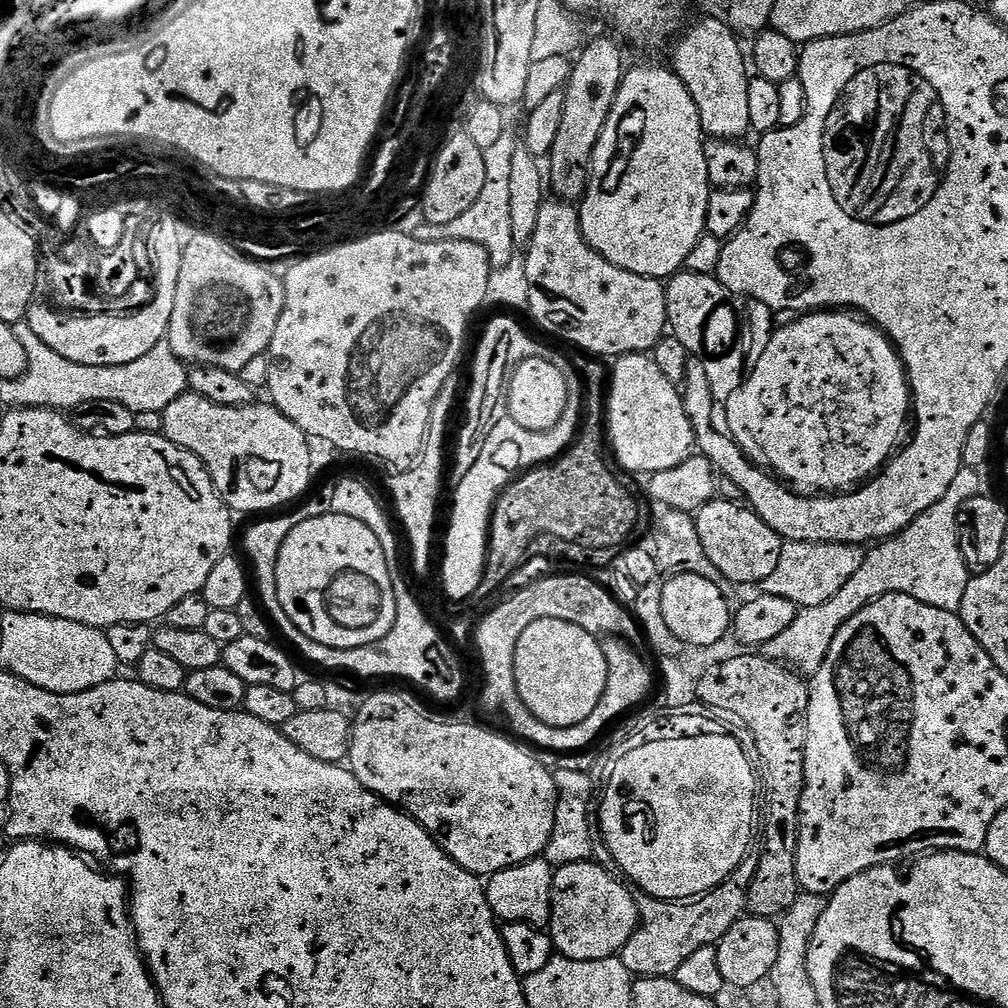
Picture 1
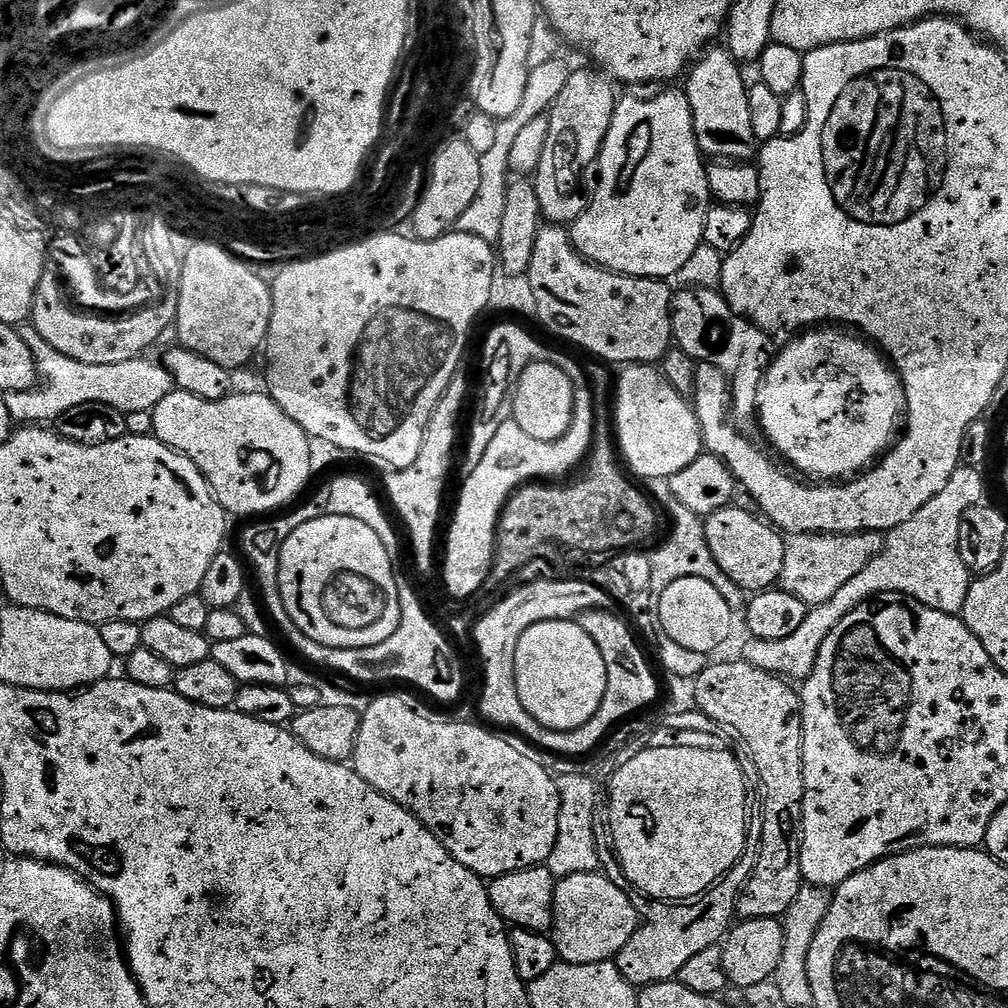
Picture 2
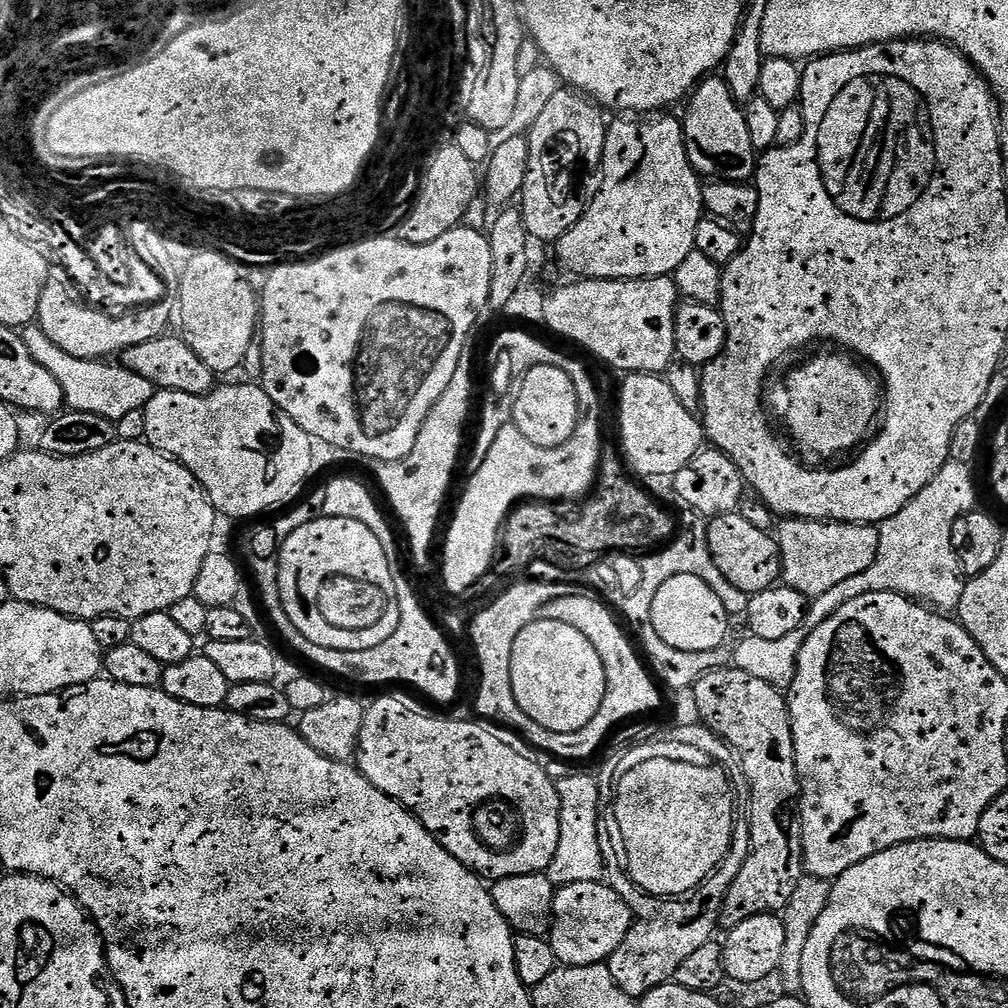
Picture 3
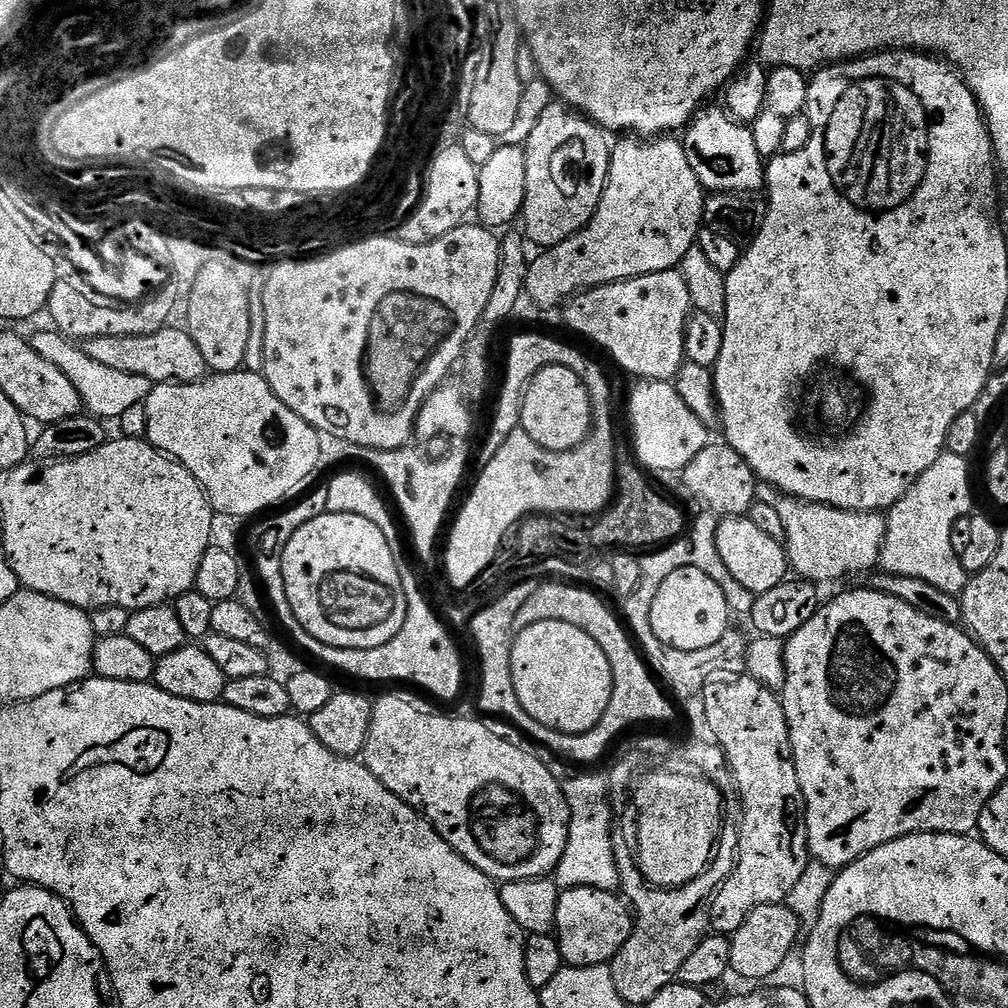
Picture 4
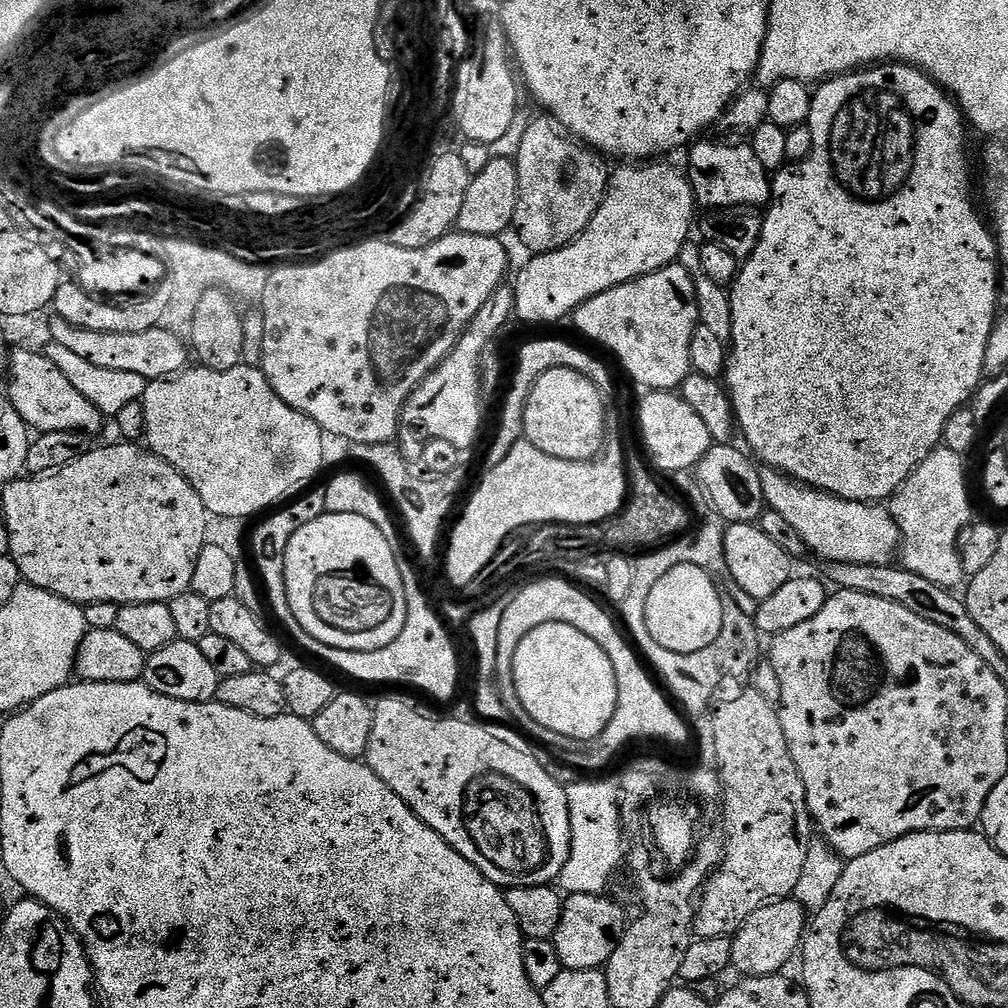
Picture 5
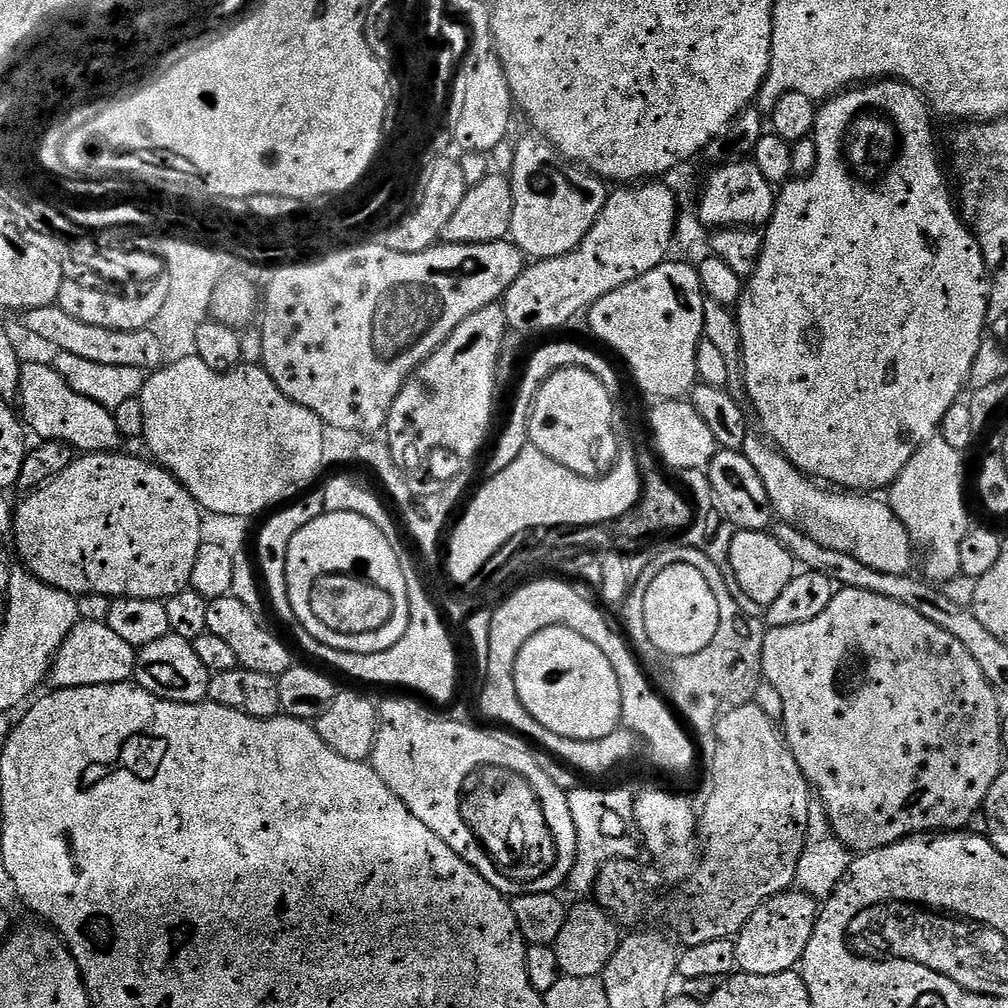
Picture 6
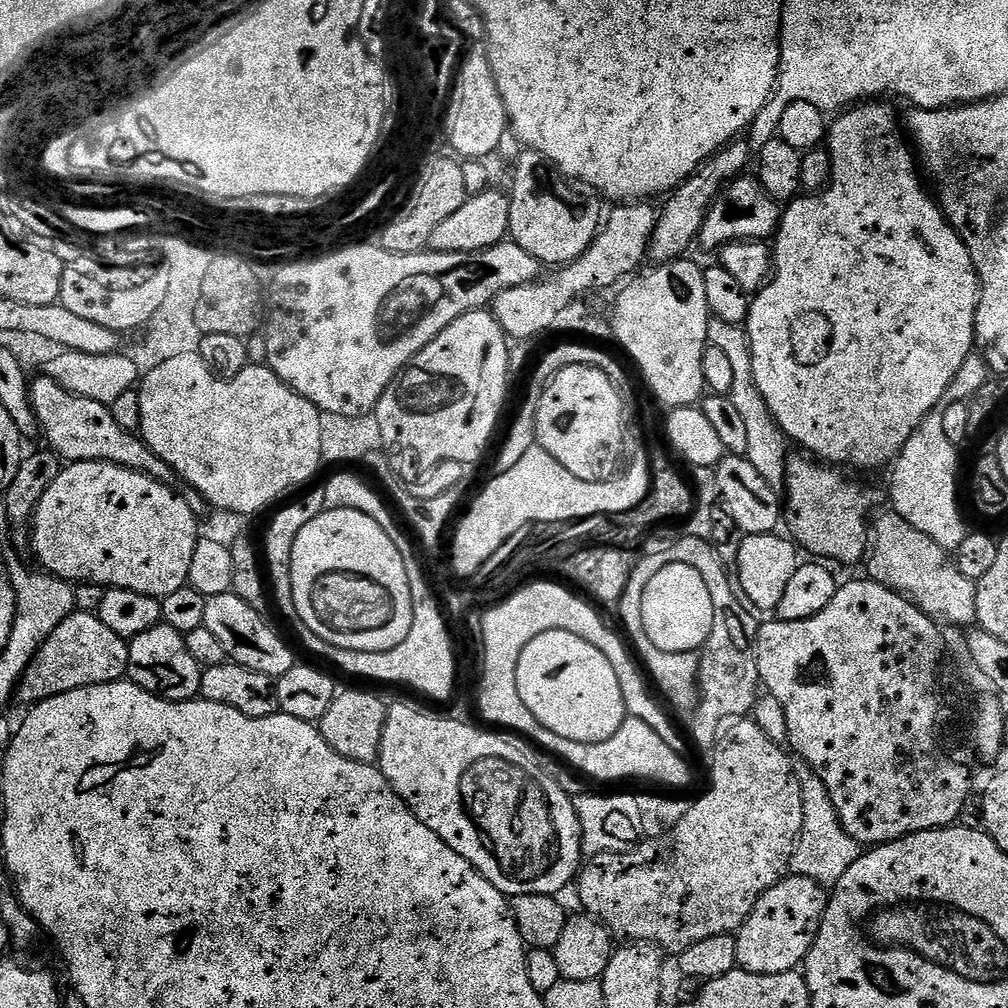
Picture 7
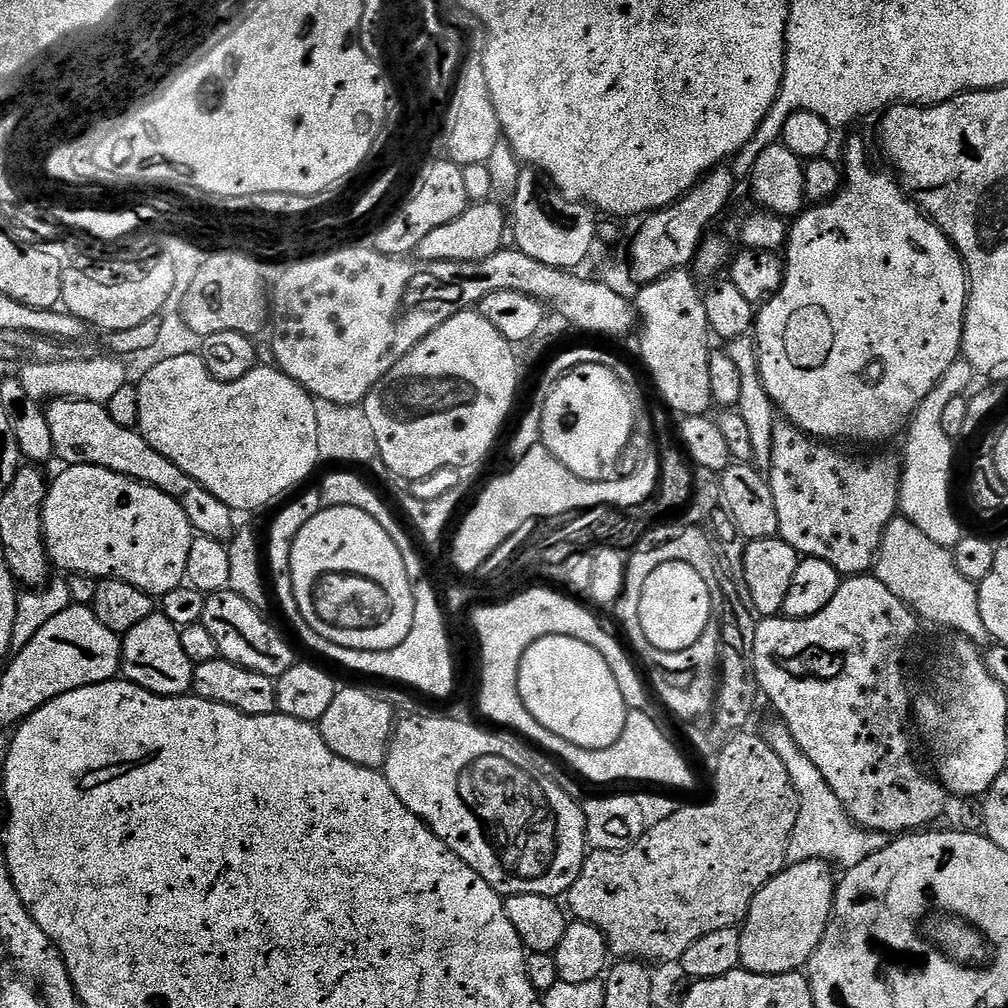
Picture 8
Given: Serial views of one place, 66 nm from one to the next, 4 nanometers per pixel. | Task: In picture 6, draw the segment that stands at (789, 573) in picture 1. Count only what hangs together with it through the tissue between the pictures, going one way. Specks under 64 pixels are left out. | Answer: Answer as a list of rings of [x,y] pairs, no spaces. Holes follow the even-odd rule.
[[[749,434],[744,443],[744,456],[758,470],[766,494],[770,494],[772,511],[787,524],[802,526],[805,535],[822,547],[852,555],[858,562],[884,574],[909,575],[912,569],[912,536],[894,514],[891,504],[876,494],[849,494],[844,490],[823,492],[763,435]]]

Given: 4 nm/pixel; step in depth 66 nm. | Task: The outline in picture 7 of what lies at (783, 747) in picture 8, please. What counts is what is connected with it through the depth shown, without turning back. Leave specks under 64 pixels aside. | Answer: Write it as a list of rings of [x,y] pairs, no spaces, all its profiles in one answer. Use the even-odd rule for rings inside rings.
[[[803,762],[797,763],[795,770],[802,786],[802,830],[788,863],[788,871],[793,876],[810,878],[822,886],[835,886],[842,874],[846,874],[846,870],[850,870],[850,866],[858,862],[862,846],[854,838],[850,838],[850,834],[846,834],[822,778],[814,775],[811,768]]]

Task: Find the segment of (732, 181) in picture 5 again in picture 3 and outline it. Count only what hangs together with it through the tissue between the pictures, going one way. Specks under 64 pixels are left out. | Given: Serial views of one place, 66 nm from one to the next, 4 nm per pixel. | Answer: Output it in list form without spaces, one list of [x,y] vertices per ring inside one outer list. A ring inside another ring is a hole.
[[[723,78],[701,80],[686,107],[688,113],[682,116],[684,145],[697,173],[717,180],[751,181],[758,167],[758,150],[750,136],[745,109],[734,98],[730,85]]]

